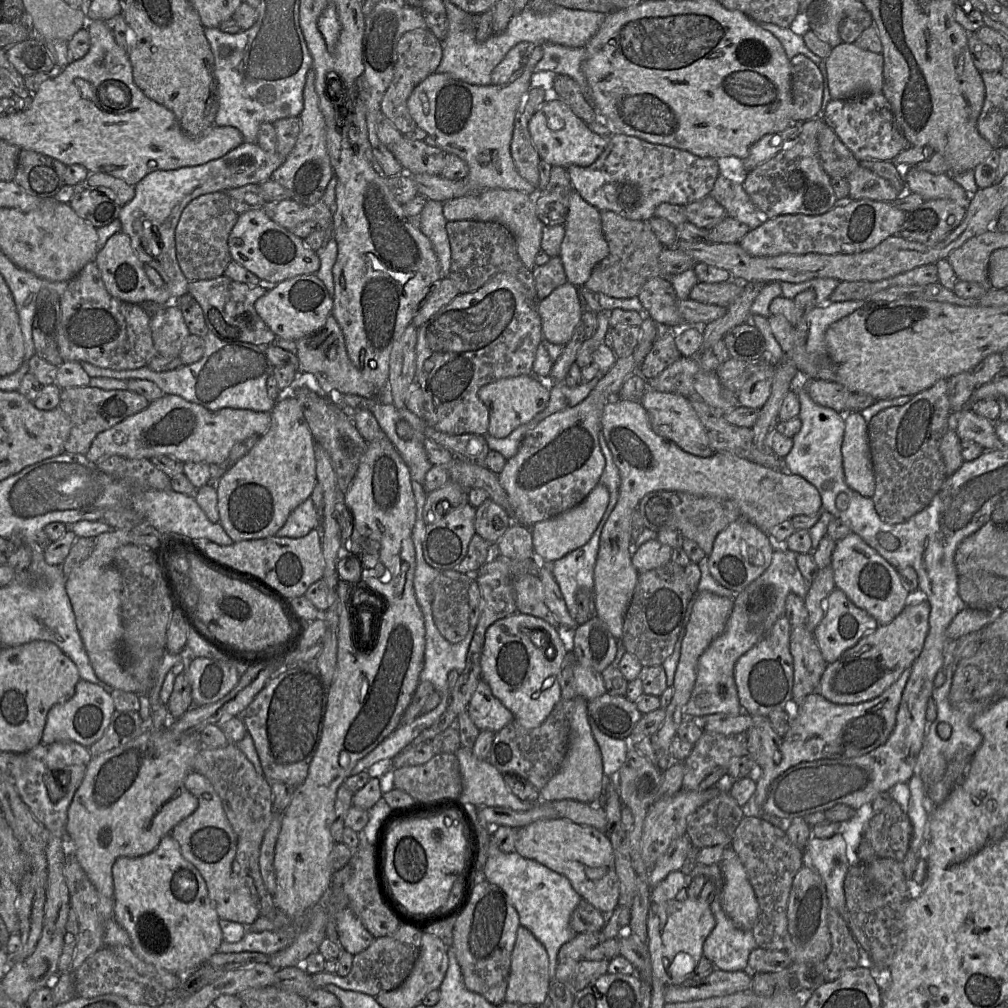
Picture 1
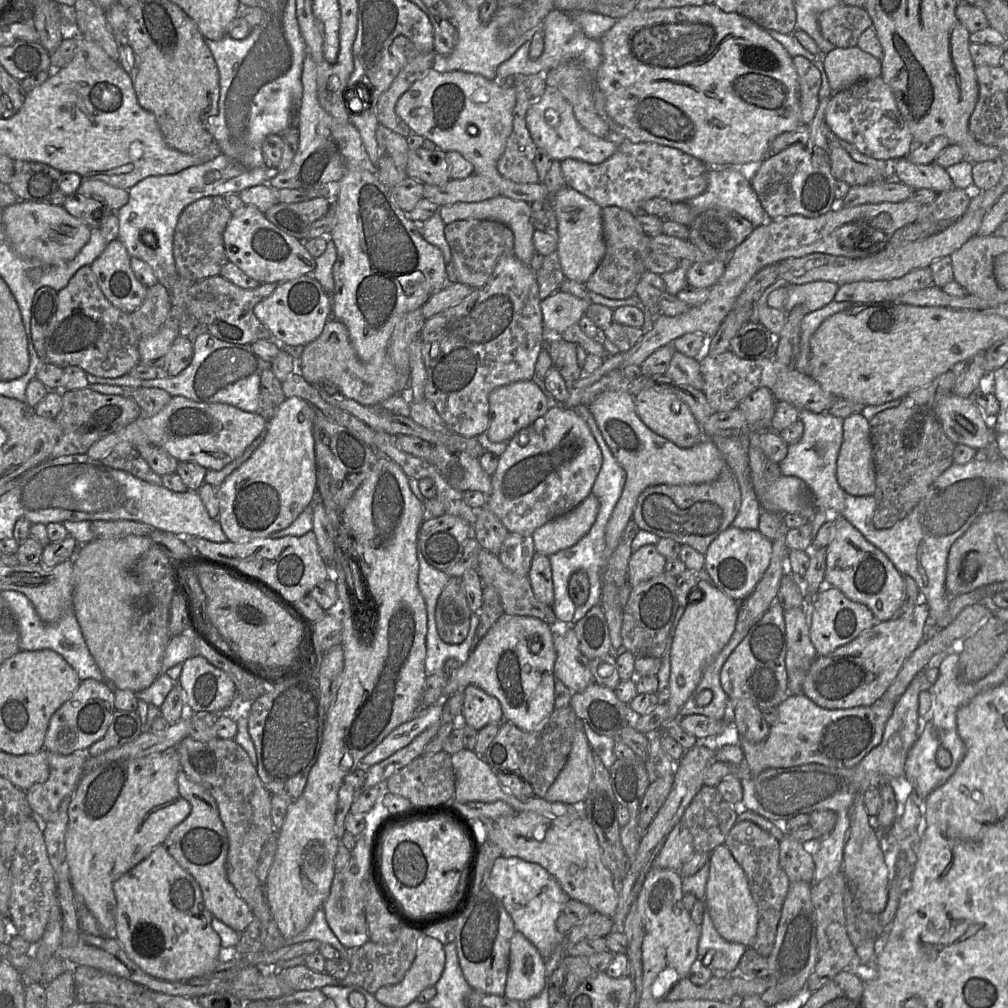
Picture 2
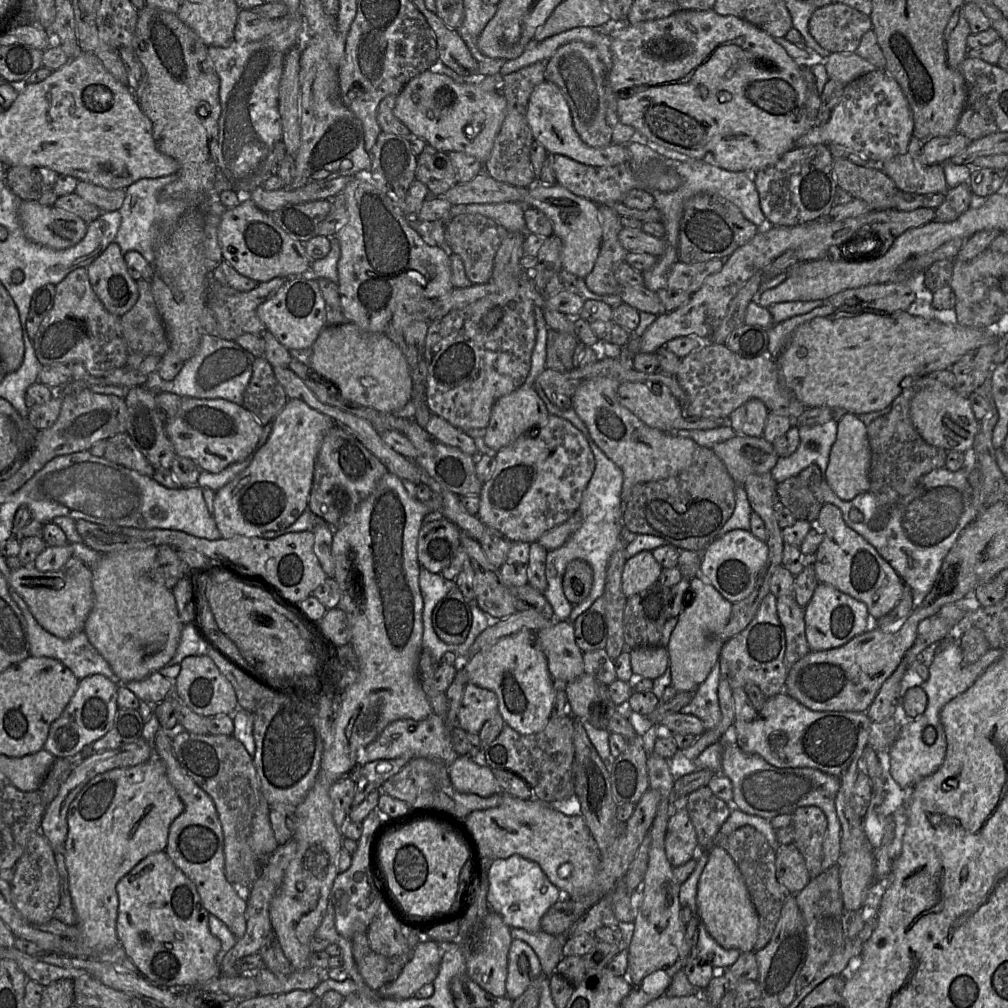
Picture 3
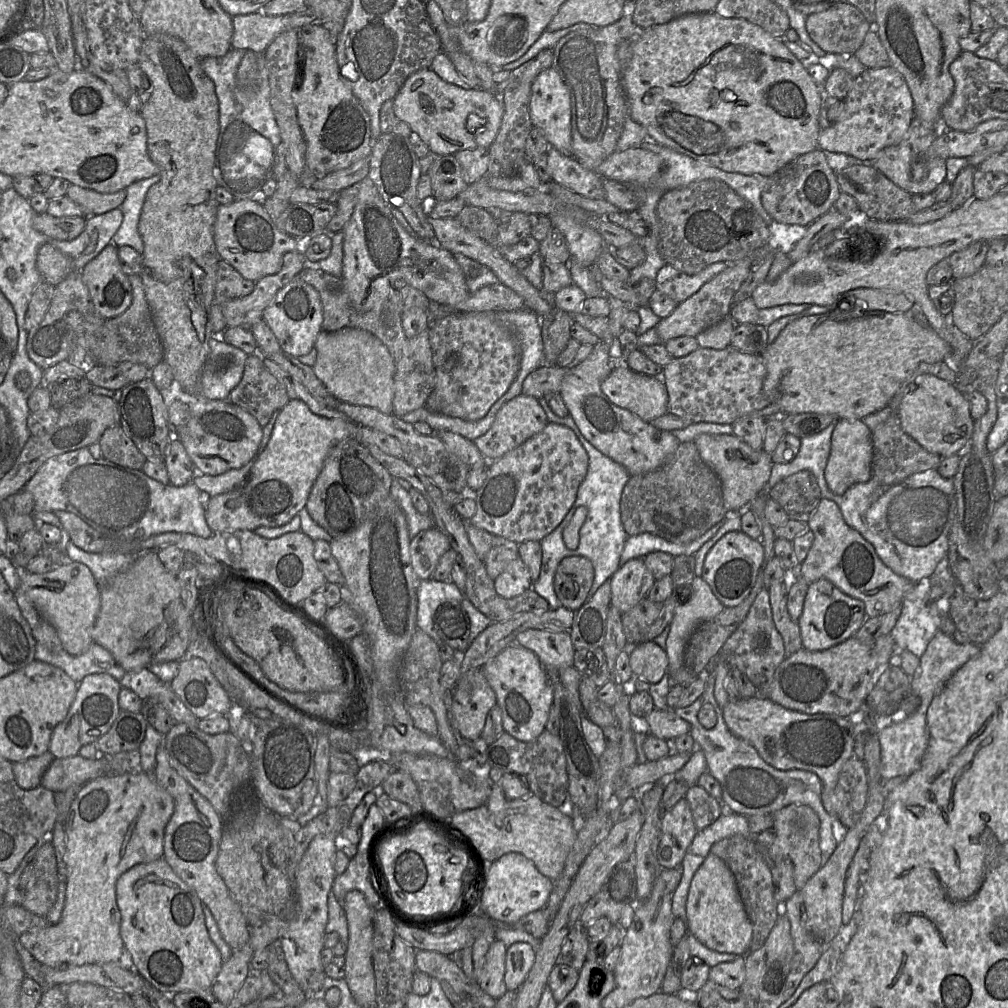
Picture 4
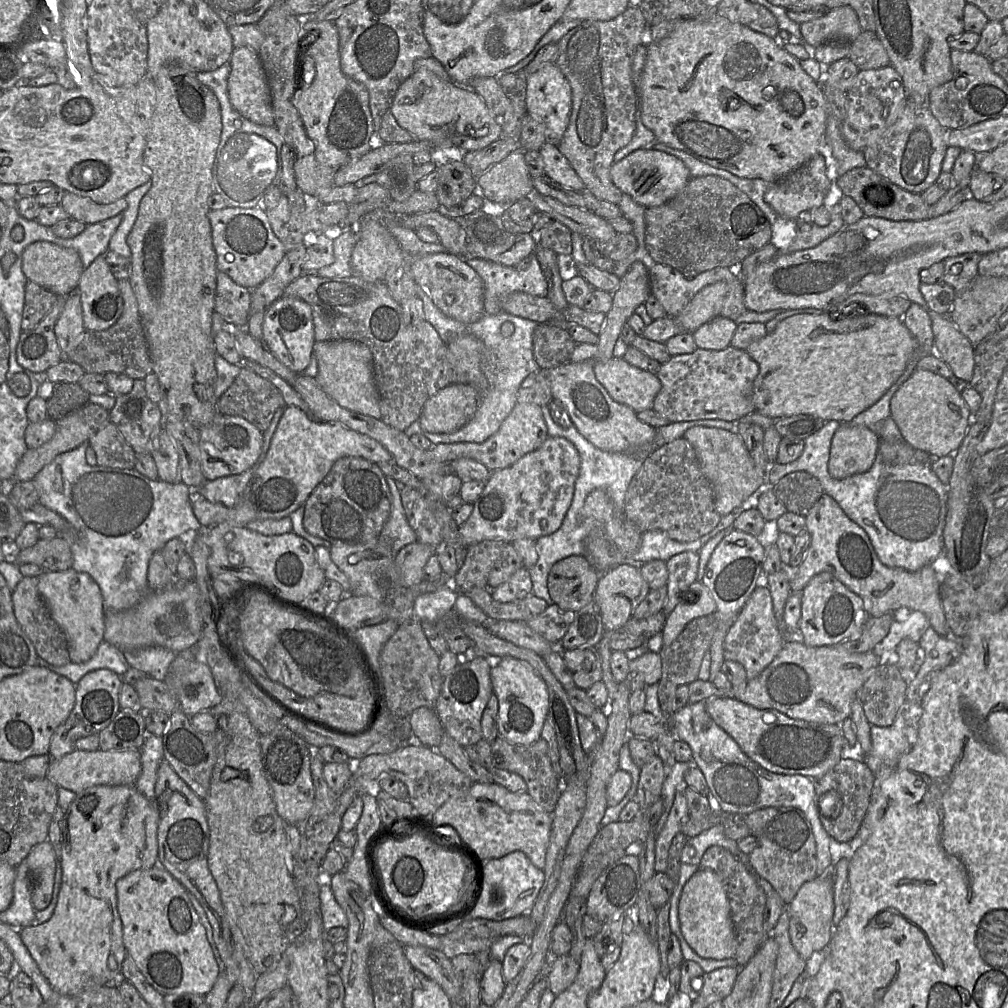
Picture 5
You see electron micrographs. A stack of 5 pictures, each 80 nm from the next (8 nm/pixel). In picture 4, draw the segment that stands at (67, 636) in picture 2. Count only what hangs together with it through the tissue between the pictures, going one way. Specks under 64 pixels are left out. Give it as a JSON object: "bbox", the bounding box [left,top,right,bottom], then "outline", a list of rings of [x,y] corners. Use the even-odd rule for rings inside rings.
{"bbox":[35,642,126,683],"outline":[[[95,642],[77,656],[65,650],[53,653],[41,643],[36,643],[35,659],[62,669],[76,683],[87,675],[98,673],[107,673],[120,682],[126,673],[112,654]]]}

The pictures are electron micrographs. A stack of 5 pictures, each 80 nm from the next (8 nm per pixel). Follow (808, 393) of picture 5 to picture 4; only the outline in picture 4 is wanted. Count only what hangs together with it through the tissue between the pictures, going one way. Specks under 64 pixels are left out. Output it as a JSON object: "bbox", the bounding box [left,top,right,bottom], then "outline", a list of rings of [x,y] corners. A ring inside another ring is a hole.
{"bbox":[761,310,952,420],"outline":[[[865,310],[852,315],[840,314],[815,314],[801,317],[790,322],[778,335],[776,340],[769,344],[761,353],[764,359],[767,374],[763,383],[763,391],[766,397],[780,408],[780,416],[799,413],[830,414],[839,419],[861,420],[862,418],[881,411],[888,407],[891,400],[904,386],[908,385],[915,377],[921,364],[935,364],[949,361],[952,350],[949,344],[943,340],[930,326],[924,326],[914,320],[908,314],[892,314],[883,311]]]}

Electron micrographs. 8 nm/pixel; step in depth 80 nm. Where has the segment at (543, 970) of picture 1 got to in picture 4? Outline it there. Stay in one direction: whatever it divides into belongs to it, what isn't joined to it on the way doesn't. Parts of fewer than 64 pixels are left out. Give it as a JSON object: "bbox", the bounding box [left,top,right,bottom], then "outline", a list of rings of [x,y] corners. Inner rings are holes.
{"bbox":[504,942,535,991],"outline":[[[516,942],[507,948],[504,981],[507,991],[517,991],[534,965],[535,950],[526,942]]]}

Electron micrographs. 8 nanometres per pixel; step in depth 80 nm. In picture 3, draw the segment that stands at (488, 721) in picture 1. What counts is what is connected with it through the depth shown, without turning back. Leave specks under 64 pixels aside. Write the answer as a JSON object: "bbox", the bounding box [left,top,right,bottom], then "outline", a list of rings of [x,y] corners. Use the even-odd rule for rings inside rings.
{"bbox":[458,683,498,734],"outline":[[[468,683],[458,710],[458,726],[466,733],[479,734],[484,723],[498,712],[498,699],[495,693]]]}

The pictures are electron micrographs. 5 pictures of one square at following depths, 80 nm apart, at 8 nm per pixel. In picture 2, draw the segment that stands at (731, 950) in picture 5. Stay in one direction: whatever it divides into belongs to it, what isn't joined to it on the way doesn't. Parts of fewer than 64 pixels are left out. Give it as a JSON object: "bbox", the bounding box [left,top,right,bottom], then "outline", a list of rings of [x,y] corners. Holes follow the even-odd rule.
{"bbox":[704,844,758,947],"outline":[[[723,844],[709,854],[709,876],[704,903],[717,932],[725,940],[751,947],[758,925],[758,908],[749,889],[747,876]]]}

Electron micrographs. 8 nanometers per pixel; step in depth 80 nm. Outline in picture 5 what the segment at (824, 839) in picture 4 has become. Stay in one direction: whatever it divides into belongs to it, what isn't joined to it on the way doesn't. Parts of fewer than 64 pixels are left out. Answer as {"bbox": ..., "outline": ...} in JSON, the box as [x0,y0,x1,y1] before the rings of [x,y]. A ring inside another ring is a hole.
{"bbox":[674,700,836,875],"outline":[[[706,700],[688,704],[677,709],[674,714],[674,736],[687,742],[693,751],[693,764],[704,774],[710,792],[715,798],[715,806],[725,813],[747,814],[767,807],[793,806],[805,812],[810,821],[817,845],[817,875],[832,862],[831,842],[836,841],[824,827],[817,806],[816,779],[801,774],[779,774],[771,772],[747,756],[738,743],[706,712]]]}

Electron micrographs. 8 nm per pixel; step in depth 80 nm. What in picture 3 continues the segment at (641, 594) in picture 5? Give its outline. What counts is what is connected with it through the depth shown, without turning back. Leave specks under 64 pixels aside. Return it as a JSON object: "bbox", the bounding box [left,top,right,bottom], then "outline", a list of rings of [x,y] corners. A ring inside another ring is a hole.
{"bbox":[622,551,662,597],"outline":[[[641,551],[628,559],[622,573],[622,591],[626,597],[640,593],[658,581],[662,566],[651,551]]]}

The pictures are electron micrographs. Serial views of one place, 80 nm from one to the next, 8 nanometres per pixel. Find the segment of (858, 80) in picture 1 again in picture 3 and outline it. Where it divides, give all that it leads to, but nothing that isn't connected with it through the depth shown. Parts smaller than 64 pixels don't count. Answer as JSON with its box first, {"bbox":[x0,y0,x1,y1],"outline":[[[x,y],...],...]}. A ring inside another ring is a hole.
{"bbox":[825,53,877,86],"outline":[[[831,53],[825,62],[828,77],[845,86],[858,77],[877,68],[866,59],[853,53]]]}

